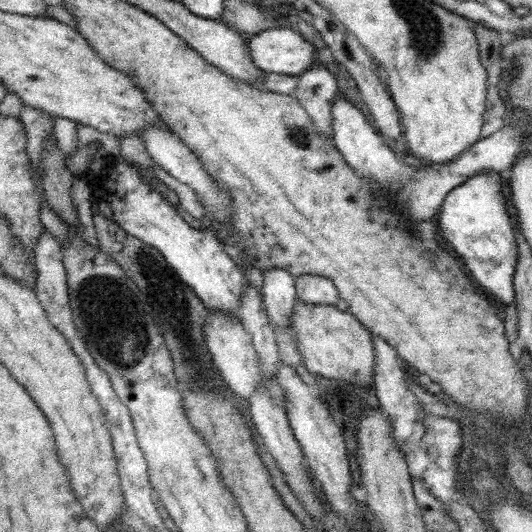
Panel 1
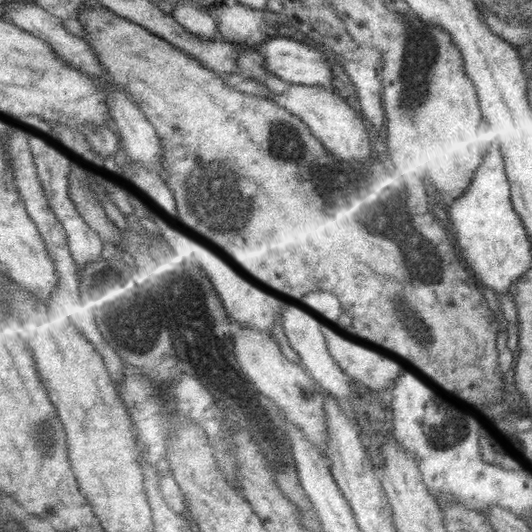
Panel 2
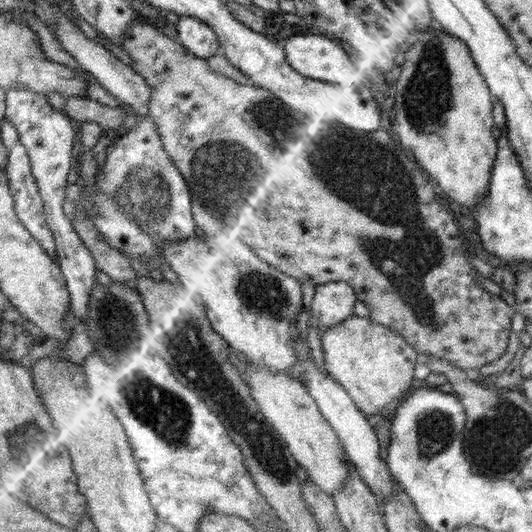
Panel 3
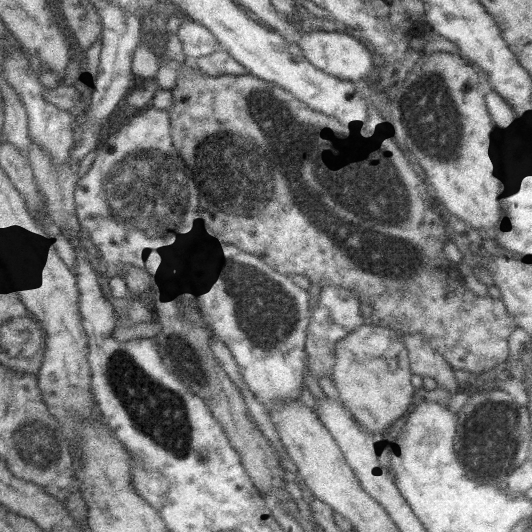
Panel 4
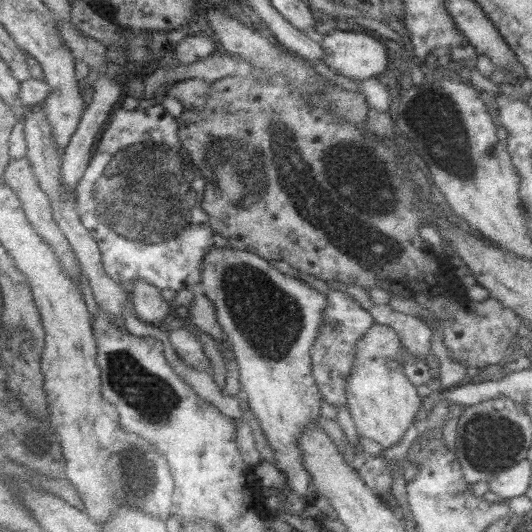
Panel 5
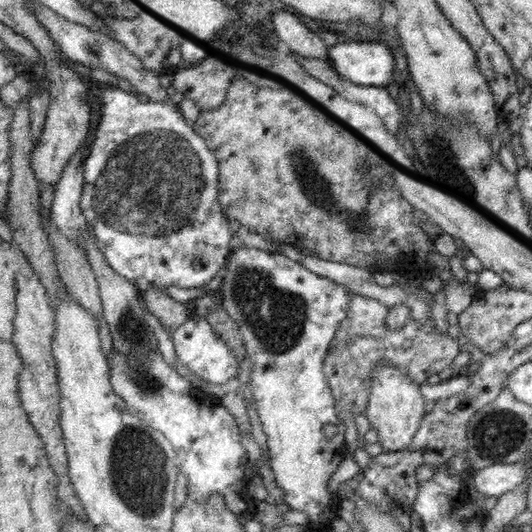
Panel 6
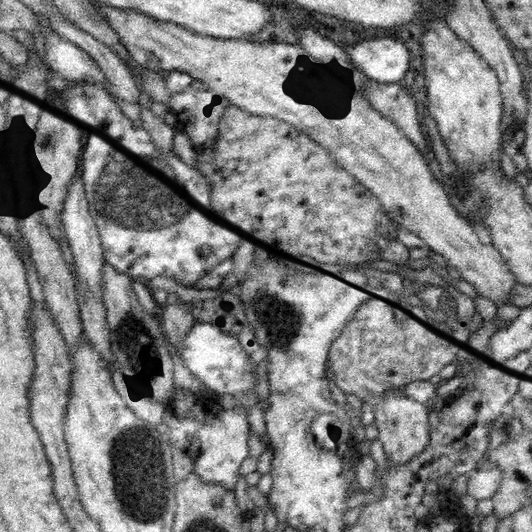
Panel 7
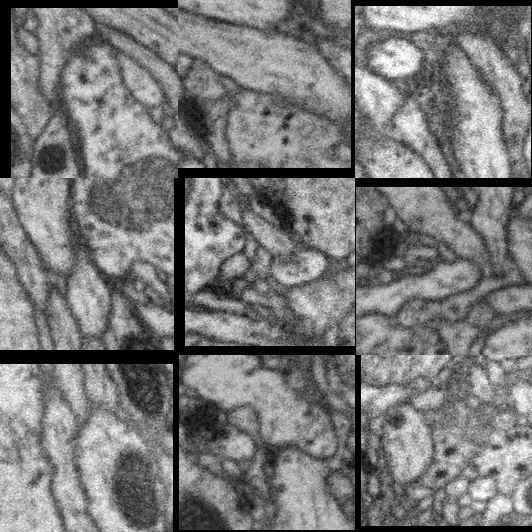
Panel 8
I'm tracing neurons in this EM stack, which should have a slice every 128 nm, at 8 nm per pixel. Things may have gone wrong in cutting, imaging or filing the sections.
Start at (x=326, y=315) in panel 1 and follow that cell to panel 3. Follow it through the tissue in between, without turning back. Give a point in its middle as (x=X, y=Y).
(x=375, y=366)

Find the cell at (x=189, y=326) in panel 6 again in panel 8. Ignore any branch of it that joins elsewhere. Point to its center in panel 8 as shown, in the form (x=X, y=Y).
(x=224, y=379)

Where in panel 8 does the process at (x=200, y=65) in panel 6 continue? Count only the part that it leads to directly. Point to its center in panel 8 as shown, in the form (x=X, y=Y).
(x=207, y=96)

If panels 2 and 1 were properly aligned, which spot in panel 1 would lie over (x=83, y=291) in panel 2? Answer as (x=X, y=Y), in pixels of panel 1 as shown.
(x=78, y=299)

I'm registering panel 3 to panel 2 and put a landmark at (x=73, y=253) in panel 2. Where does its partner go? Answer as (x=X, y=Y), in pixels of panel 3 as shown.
(x=65, y=268)

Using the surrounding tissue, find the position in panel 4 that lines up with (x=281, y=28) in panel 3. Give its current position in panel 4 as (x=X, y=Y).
(x=285, y=24)

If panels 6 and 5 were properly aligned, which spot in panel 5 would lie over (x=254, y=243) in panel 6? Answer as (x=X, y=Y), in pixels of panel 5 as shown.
(x=249, y=251)

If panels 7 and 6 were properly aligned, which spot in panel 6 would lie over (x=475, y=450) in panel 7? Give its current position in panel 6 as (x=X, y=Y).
(x=474, y=452)

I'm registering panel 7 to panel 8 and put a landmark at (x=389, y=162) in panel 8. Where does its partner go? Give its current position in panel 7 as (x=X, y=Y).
(x=388, y=163)

